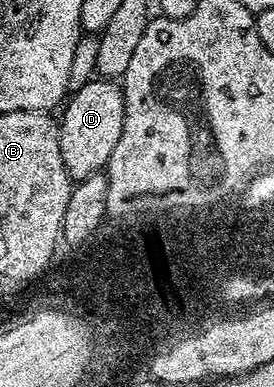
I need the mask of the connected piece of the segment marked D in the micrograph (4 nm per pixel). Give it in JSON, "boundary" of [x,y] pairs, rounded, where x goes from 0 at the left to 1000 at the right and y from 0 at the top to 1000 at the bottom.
{"boundary":[[[343,199],[248,248],[223,292],[215,385],[230,385],[230,426],[245,426],[252,460],[292,468],[354,444],[380,444],[394,434],[405,395],[420,395],[434,344],[449,344],[453,233],[409,204]]]}

